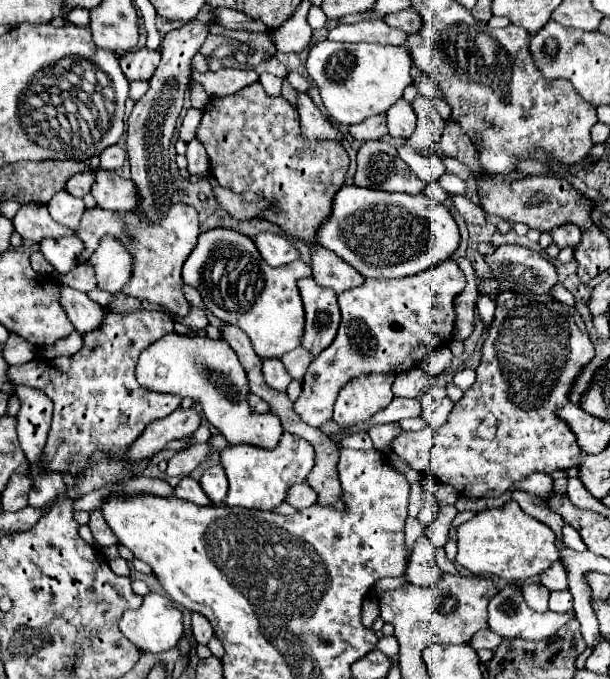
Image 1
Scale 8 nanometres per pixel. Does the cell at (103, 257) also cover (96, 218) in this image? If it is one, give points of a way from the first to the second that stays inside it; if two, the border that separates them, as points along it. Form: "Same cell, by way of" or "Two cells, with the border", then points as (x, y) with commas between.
Two cells, with the border (89, 262), (93, 253), (98, 249), (100, 242), (102, 242), (103, 237), (106, 236), (113, 236), (121, 241), (122, 246), (126, 248), (131, 257)

